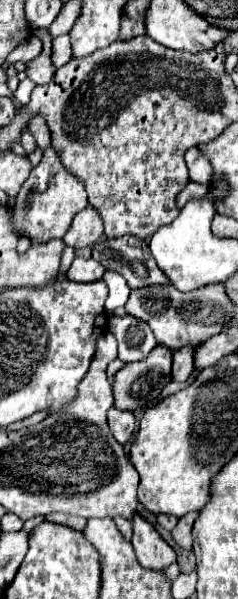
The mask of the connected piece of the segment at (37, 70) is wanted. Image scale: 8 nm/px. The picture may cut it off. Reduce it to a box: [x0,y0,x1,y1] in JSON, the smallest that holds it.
[27,28,55,84]

